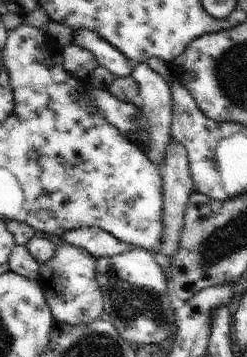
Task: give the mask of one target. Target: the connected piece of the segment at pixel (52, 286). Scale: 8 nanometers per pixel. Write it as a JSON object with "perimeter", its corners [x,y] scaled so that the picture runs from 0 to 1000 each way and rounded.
{"perimeter":[[[239,681],[223,714],[198,731],[162,739],[154,790],[174,807],[186,852],[239,910],[360,910],[425,874],[421,835],[389,762],[389,720],[352,697]]]}

